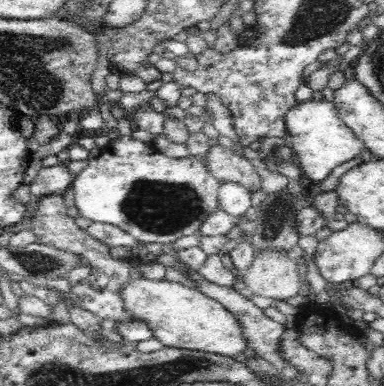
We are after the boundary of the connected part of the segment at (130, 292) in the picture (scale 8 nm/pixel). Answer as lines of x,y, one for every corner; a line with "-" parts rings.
135,277
123,286
123,301
136,321
150,328
162,346
236,358
248,348
240,322
220,302
181,283

